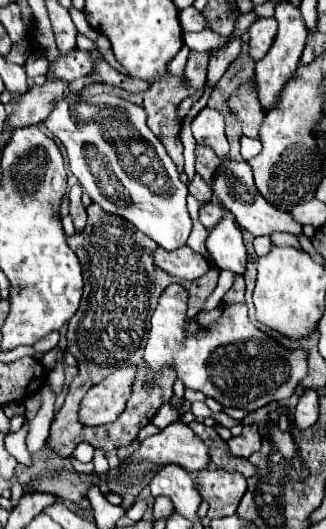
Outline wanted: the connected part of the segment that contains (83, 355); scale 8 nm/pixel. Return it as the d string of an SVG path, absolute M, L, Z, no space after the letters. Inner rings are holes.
M89 205L87 207L87 225L81 233L73 233L67 237L67 245L77 253L81 265L83 265L83 277L85 277L85 291L83 291L83 299L81 299L81 309L79 313L73 317L73 321L69 321L69 331L67 331L67 351L71 351L71 355L77 359L79 363L79 375L71 381L69 385L69 393L65 397L65 403L61 407L61 411L57 413L57 417L51 423L51 435L47 439L47 443L59 447L59 449L67 449L73 451L81 441L89 441L93 447L101 447L103 451L111 451L117 449L121 445L129 445L141 427L145 427L153 415L157 413L157 409L163 403L169 403L169 395L173 395L173 373L165 373L165 377L157 379L157 385L153 389L149 389L149 393L145 393L145 389L141 389L141 381L145 379L145 375L139 373L139 369L143 367L141 361L141 353L145 347L145 333L149 331L149 319L157 307L157 299L159 295L165 291L165 287L169 287L171 283L177 282L188 291L188 310L187 319L194 317L202 309L206 299L215 291L217 287L217 279L219 273L209 270L203 277L199 277L195 281L185 281L178 277L167 277L167 273L161 273L159 269L155 269L153 265L153 249L157 247L157 243L147 237L145 233L137 231L133 225L129 225L125 219L105 213L99 205ZM125 365L135 365L137 367L137 377L133 381L133 391L131 397L127 401L125 411L109 425L99 425L99 427L87 427L79 421L79 407L81 407L81 399L85 397L85 393L97 385L99 381L103 381L109 373L113 373L115 369Z

